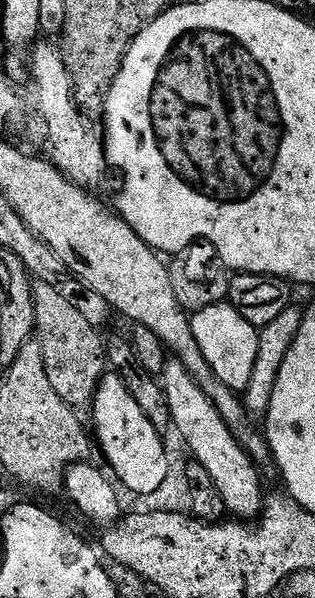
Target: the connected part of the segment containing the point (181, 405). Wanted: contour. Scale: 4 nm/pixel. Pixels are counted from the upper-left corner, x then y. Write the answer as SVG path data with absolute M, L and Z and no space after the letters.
M170 358L166 362L159 382L170 407L172 425L184 434L192 462L203 465L203 469L211 473L211 481L215 481L215 489L219 489L219 497L223 497L226 512L241 521L256 520L267 498L266 492L261 492L258 464L243 450L233 430L223 421L219 409L215 409L207 393L203 393L203 389L178 359Z

